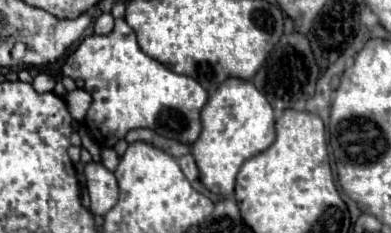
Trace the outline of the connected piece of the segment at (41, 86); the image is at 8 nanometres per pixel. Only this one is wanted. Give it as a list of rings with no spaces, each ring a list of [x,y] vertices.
[[[38,73],[36,77],[34,77],[34,89],[38,91],[38,93],[46,93],[46,91],[52,91],[52,87],[54,87],[54,79],[50,77],[50,75],[46,75],[46,73]]]

